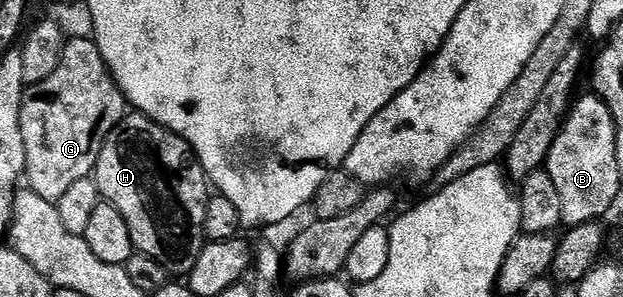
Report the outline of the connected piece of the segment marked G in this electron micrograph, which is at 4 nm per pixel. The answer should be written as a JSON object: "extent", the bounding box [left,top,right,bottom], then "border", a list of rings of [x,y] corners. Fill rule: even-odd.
{"extent":[19,44,107,203],"border":[[[64,44],[63,53],[59,56],[59,62],[53,75],[49,75],[49,79],[30,86],[19,103],[19,127],[23,140],[25,181],[31,184],[32,191],[41,200],[50,201],[50,203],[59,201],[61,195],[65,194],[73,183],[92,176],[97,156],[95,132],[102,127],[103,120],[107,117],[107,89],[103,86],[105,66],[98,49],[90,44],[87,45]]]}

